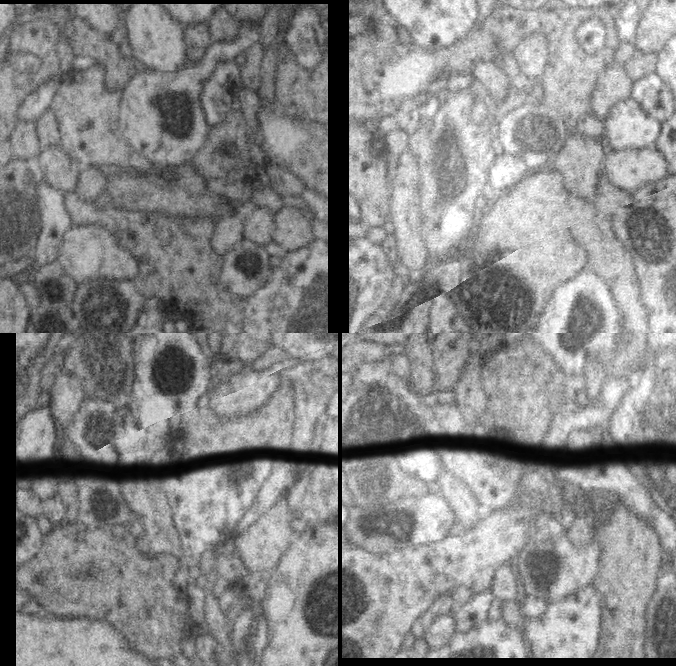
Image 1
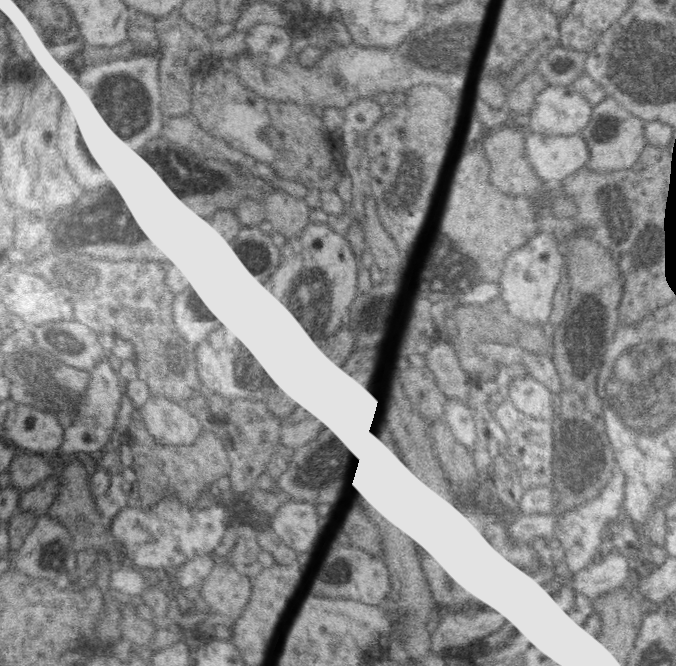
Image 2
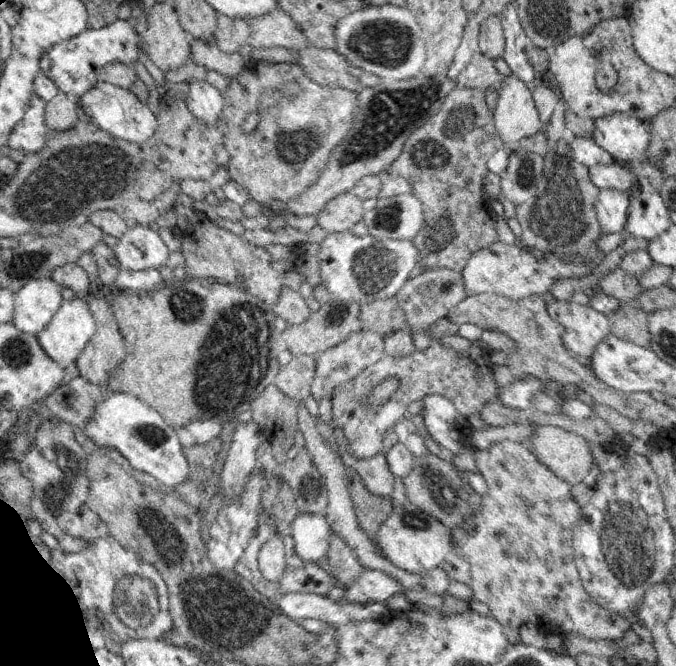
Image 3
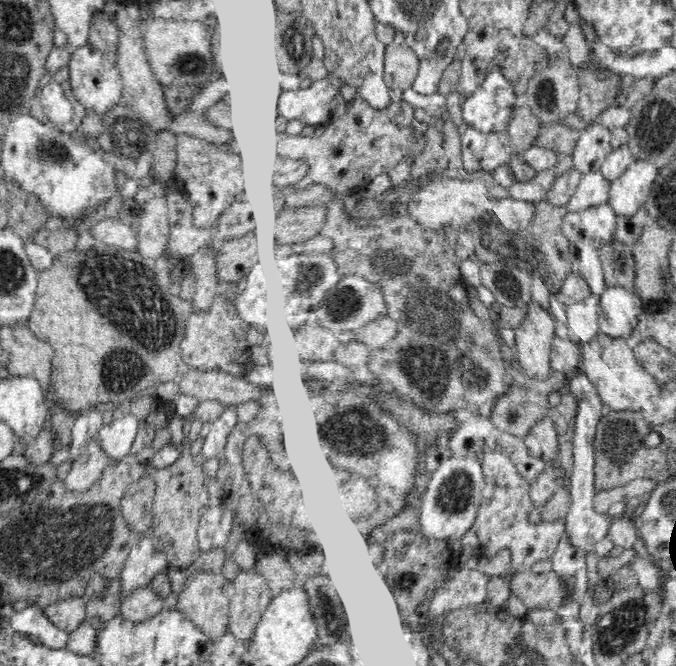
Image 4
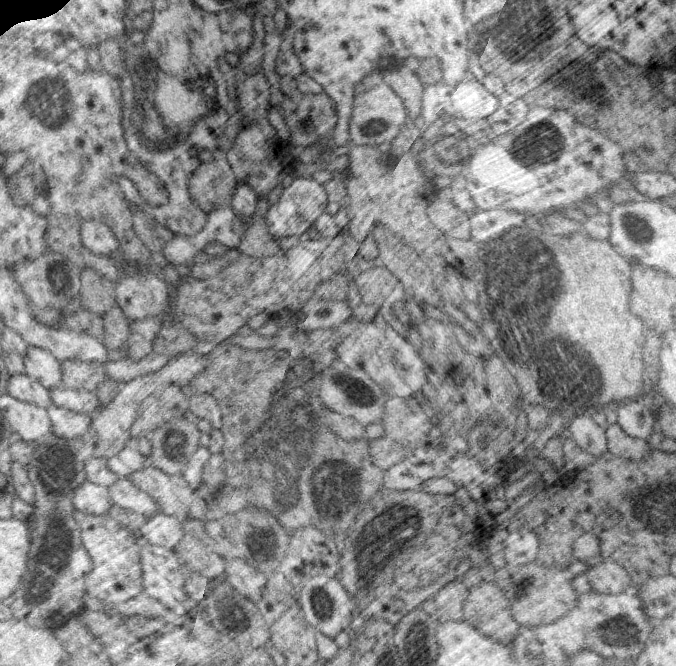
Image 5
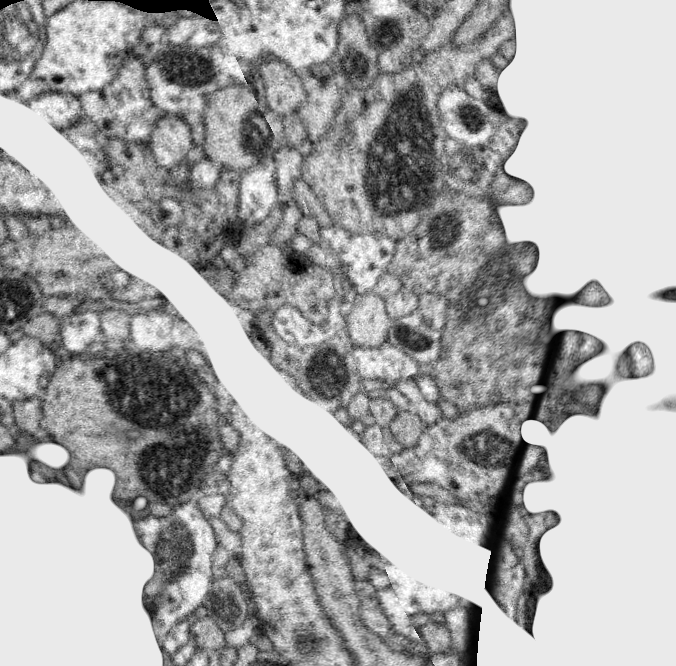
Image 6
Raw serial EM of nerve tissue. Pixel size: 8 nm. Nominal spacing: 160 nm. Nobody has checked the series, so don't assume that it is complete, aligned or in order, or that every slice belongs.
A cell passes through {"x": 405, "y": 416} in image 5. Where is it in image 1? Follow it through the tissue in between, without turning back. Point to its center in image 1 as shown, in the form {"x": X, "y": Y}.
{"x": 291, "y": 229}

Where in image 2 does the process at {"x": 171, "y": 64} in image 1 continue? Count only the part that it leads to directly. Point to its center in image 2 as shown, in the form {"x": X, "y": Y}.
{"x": 100, "y": 17}

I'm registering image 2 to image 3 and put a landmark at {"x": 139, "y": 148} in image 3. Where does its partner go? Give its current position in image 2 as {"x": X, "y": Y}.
{"x": 391, "y": 54}

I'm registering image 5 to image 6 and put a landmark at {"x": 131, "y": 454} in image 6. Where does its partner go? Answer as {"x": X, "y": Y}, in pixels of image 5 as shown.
{"x": 566, "y": 290}

